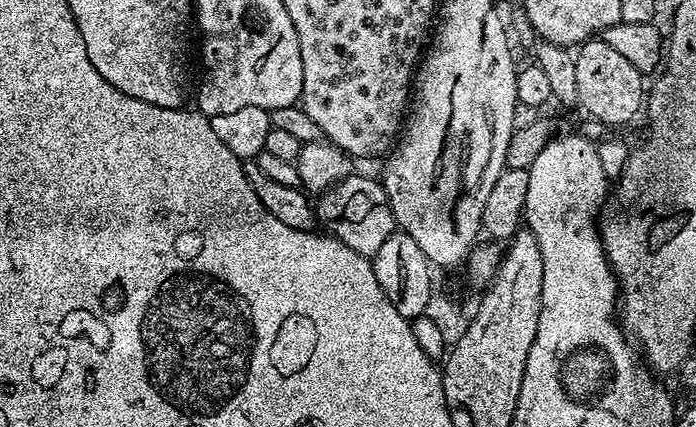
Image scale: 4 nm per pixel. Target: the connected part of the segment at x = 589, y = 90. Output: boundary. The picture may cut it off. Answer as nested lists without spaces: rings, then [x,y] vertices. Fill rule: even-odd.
[[[593,38],[579,45],[575,53],[578,70],[578,104],[588,111],[593,120],[599,120],[605,126],[624,124],[636,115],[641,115],[646,104],[645,77],[622,54],[618,54],[611,46],[606,46],[602,38]]]

